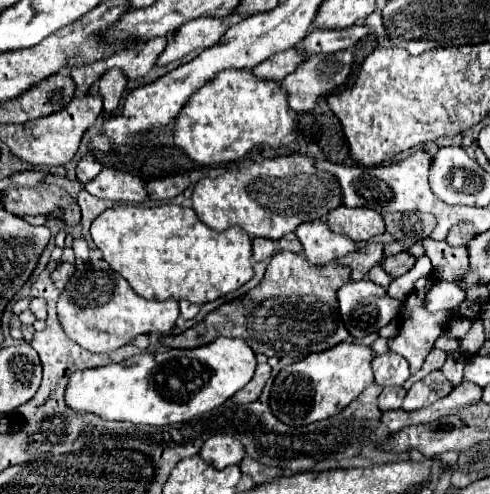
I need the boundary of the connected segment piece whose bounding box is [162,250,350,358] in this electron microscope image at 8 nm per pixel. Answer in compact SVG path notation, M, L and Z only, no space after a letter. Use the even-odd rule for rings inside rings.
M278 252L272 256L262 282L248 294L232 302L220 304L196 326L188 328L178 336L162 338L172 348L196 348L210 344L212 338L228 336L242 338L256 354L264 356L292 356L304 358L312 352L324 352L350 338L348 330L340 320L336 292L340 286L350 282L350 268L342 264L314 266L306 258L294 252Z

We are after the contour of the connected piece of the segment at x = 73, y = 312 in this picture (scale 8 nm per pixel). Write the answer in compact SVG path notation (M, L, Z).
M106 260L78 262L74 276L66 282L58 300L58 320L64 332L90 352L112 352L132 342L138 334L170 332L180 316L176 300L146 300L110 268Z

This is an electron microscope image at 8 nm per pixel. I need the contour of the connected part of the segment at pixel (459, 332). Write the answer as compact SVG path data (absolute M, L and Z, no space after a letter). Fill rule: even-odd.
M456 316L456 318L452 318L450 320L450 332L456 336L456 338L464 338L464 334L468 332L468 328L470 328L470 320L466 320L466 318L462 318L462 316Z

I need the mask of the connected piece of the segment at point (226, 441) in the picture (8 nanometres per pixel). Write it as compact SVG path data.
M224 434L210 436L202 444L202 448L198 452L198 456L202 460L206 460L208 464L212 464L218 470L222 470L226 466L232 466L232 464L240 464L240 460L242 460L244 454L246 454L244 446L236 438L224 436Z

